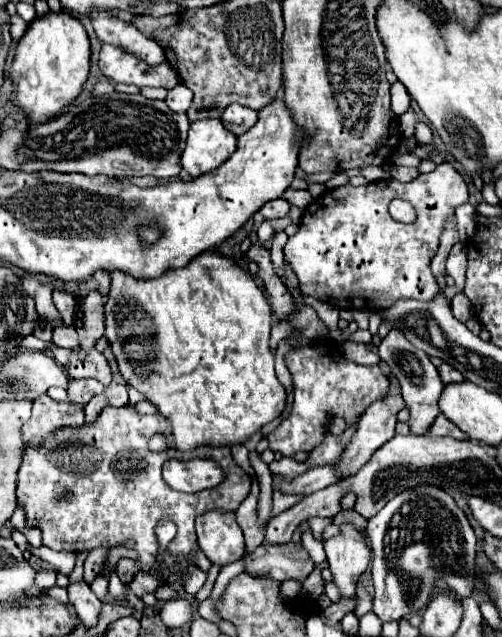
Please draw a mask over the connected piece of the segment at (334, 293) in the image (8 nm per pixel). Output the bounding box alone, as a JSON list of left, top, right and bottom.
[284,163,468,311]

